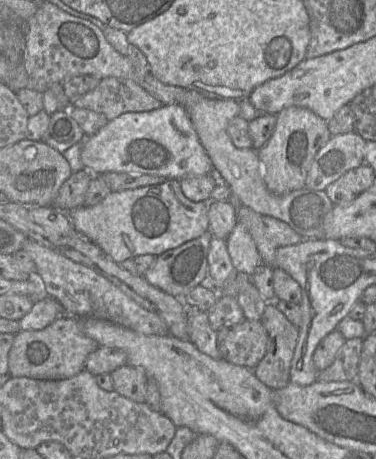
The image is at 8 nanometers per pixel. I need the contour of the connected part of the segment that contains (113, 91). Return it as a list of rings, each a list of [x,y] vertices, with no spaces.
[[[105,77],[97,86],[71,102],[78,108],[102,113],[111,121],[123,113],[157,109],[162,103],[131,79]]]

